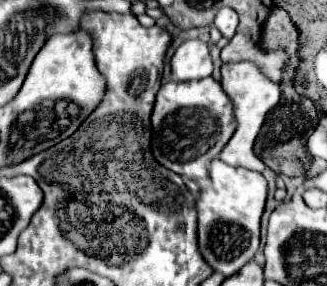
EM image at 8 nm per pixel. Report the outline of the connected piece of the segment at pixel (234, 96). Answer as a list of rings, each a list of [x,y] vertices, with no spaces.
[[[239,61],[239,63],[223,63],[223,67],[221,67],[221,85],[223,85],[225,93],[233,101],[233,113],[235,113],[235,119],[237,119],[237,131],[231,137],[231,141],[225,145],[225,149],[221,151],[219,157],[221,157],[221,161],[225,161],[229,165],[247,167],[247,169],[253,169],[253,171],[261,173],[265,169],[265,163],[255,155],[253,143],[255,143],[255,139],[259,135],[259,129],[261,129],[261,125],[265,121],[265,115],[281,99],[279,83],[275,83],[267,75],[263,75],[263,71],[255,63]]]

